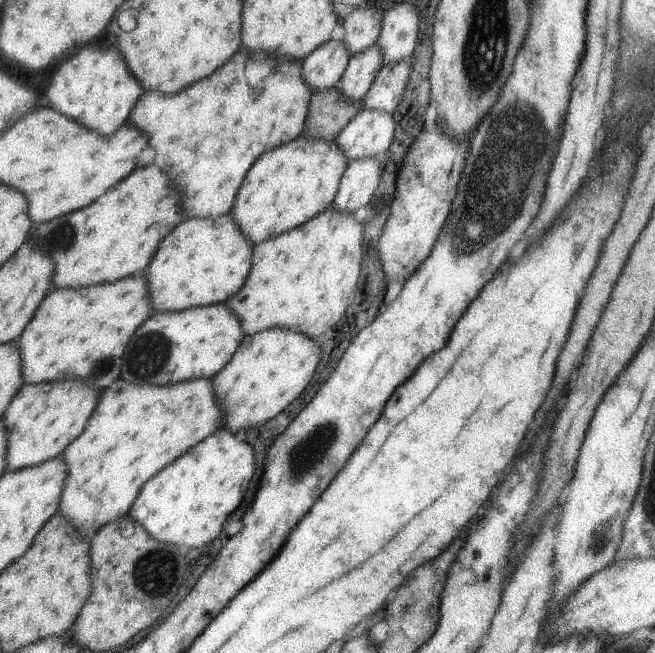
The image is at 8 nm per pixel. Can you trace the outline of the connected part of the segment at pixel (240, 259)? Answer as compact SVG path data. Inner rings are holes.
M231 213L181 220L159 244L145 268L153 312L225 303L245 282L254 244L242 233Z

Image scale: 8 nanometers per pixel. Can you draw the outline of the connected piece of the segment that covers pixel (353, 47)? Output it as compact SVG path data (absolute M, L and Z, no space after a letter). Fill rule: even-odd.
M373 5L370 7L355 7L343 17L341 26L345 43L350 56L362 51L376 42L380 33L383 11Z

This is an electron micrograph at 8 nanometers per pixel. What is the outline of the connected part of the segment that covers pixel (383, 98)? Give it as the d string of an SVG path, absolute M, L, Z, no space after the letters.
M407 58L383 64L362 96L363 109L393 113L406 87L411 65Z

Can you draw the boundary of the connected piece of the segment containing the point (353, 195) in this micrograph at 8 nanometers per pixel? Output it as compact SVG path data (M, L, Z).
M363 157L348 162L341 175L331 206L338 211L353 213L367 204L379 184L382 166L376 157Z

